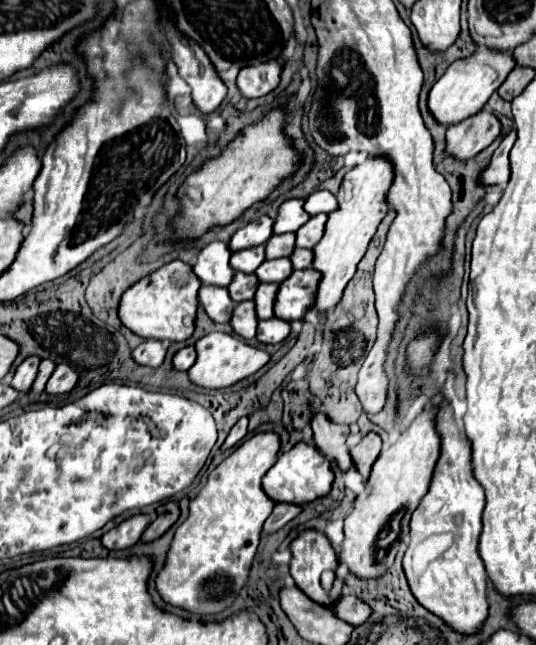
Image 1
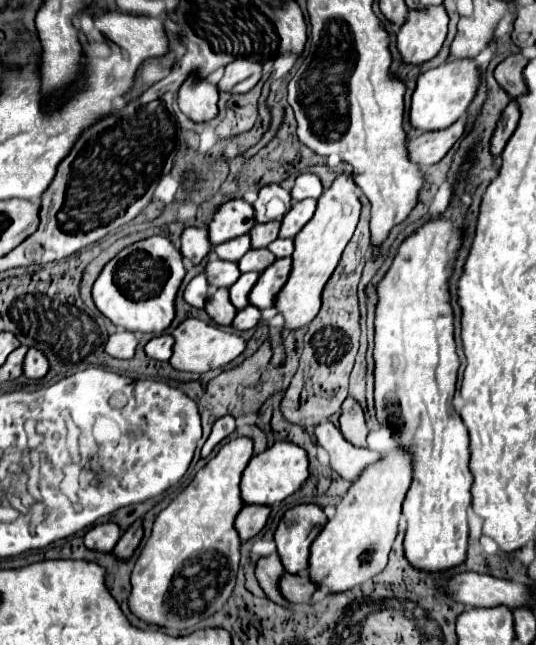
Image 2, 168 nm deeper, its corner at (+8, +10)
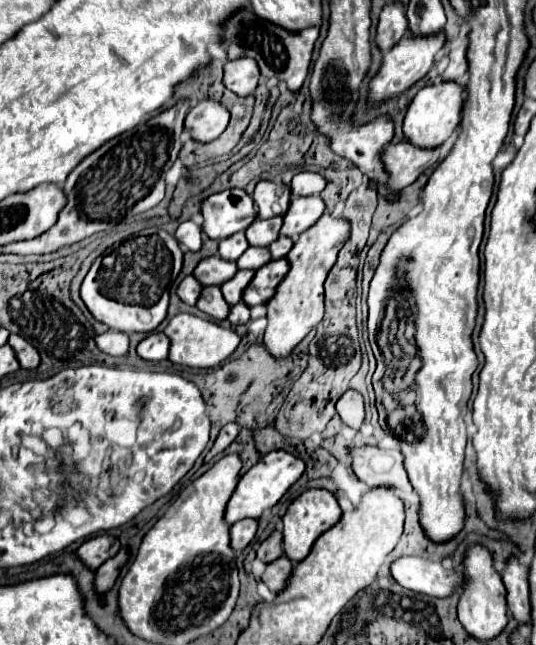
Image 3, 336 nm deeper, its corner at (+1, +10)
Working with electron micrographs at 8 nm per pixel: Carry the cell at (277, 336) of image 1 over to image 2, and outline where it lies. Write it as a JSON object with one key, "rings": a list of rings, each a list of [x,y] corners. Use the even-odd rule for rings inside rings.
{"rings":[[[246,306],[246,308],[236,312],[236,316],[232,320],[232,328],[250,330],[250,328],[254,328],[258,324],[258,320],[260,320],[260,310],[254,308],[254,306]]]}

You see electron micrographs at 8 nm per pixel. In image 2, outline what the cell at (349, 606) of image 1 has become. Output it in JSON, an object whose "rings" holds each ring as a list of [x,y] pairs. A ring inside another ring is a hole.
{"rings":[[[306,570],[304,572],[298,572],[298,574],[284,572],[282,578],[278,580],[278,590],[284,596],[284,600],[288,600],[290,604],[310,602],[312,600],[312,594],[316,592],[314,584],[308,580]]]}

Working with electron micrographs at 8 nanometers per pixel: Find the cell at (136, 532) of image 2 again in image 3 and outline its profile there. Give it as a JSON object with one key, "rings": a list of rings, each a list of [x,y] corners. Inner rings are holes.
{"rings":[[[121,548],[111,560],[107,560],[105,564],[101,564],[97,568],[97,578],[95,578],[97,592],[105,592],[115,584],[119,572],[121,572],[121,566],[127,562],[127,558],[129,558],[129,548]]]}

